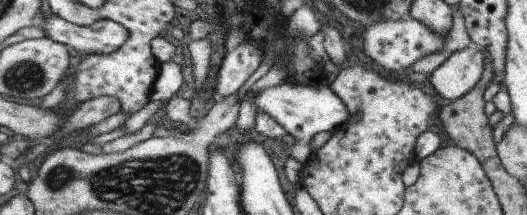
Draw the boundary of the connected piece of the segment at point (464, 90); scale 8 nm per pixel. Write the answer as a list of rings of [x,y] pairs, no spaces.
[[[477,46],[454,51],[429,77],[431,86],[445,100],[466,96],[484,74],[484,54]]]

